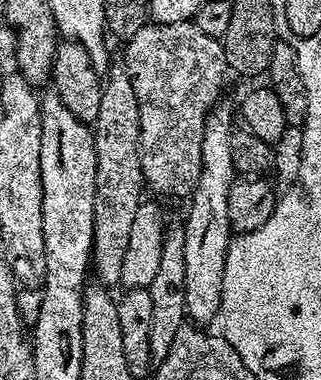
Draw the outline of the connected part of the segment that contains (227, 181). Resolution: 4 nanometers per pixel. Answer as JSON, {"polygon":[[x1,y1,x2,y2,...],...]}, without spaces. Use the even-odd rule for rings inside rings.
{"polygon":[[220,101,206,117,201,145,200,181,189,198,190,209,183,222,185,229,184,271,185,307,187,316,197,324,206,325,221,312,224,264,230,248,232,228,228,217,228,194,236,178,232,161,231,133,234,130,232,107]]}

